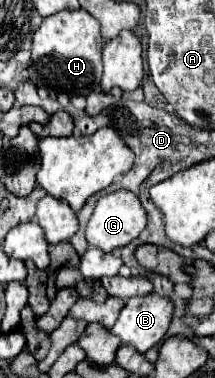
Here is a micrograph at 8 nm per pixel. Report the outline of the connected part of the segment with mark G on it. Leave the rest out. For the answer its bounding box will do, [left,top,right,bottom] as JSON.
[85,190,147,252]

